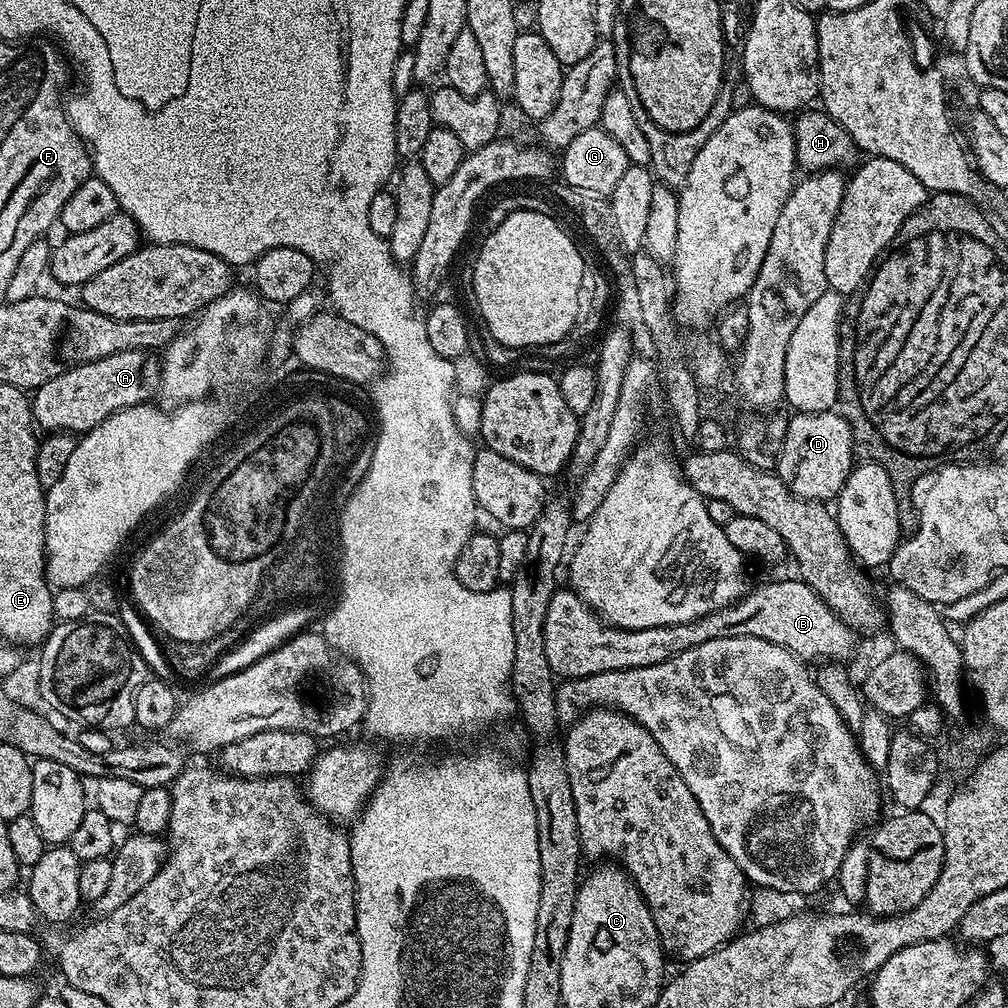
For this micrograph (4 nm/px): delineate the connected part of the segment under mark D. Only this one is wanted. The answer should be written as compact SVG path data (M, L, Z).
M839 411L796 412L789 419L780 451L778 475L794 495L803 500L835 501L852 467L852 431Z

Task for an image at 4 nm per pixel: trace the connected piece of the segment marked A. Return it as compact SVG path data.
M126 350L67 368L31 393L33 421L48 434L83 434L118 410L149 403L159 391L160 366L148 356L151 355L147 351Z

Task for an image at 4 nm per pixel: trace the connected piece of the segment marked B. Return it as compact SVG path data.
M799 578L793 580L772 580L769 584L760 584L757 588L749 587L740 599L725 608L714 610L697 620L691 620L685 624L674 626L650 626L646 630L626 630L625 628L613 628L605 624L599 616L593 612L592 607L571 587L557 587L552 596L550 610L546 610L546 622L544 623L544 645L546 646L546 662L550 662L550 670L553 676L564 680L577 680L603 672L614 670L634 670L642 666L658 666L658 662L666 662L694 646L702 646L702 642L710 642L714 638L726 638L727 636L749 636L750 638L762 638L766 642L774 642L786 650L790 650L795 656L799 656L805 662L847 662L856 648L857 633L810 586Z

